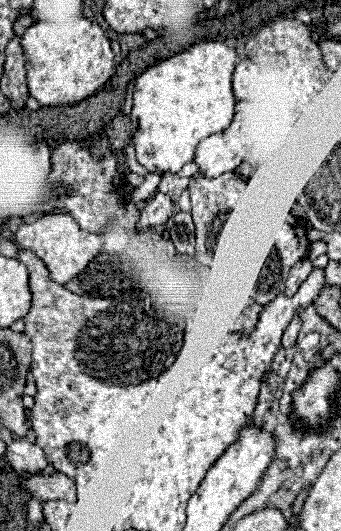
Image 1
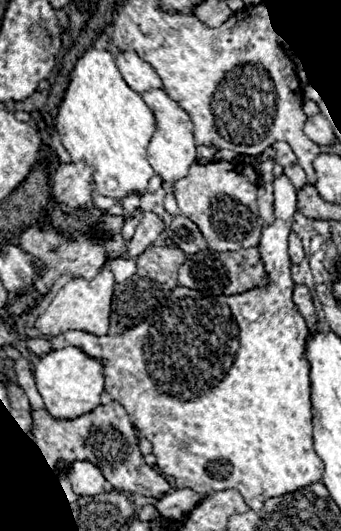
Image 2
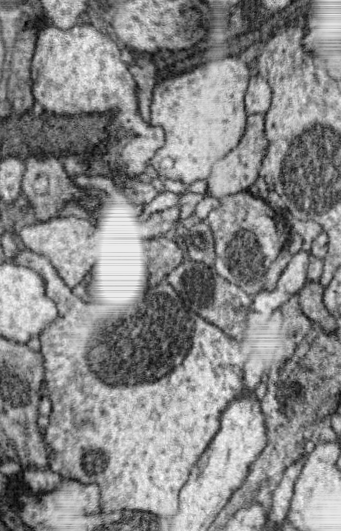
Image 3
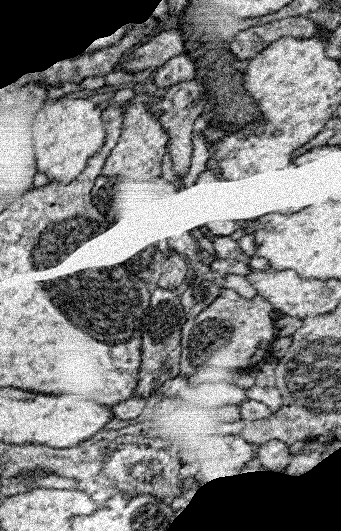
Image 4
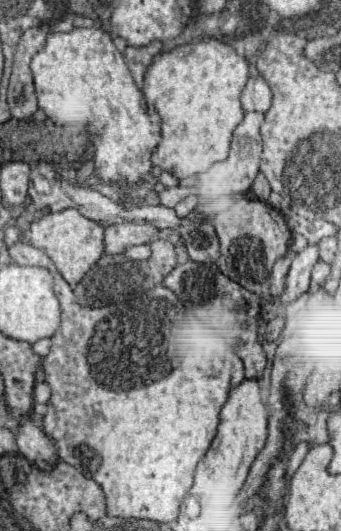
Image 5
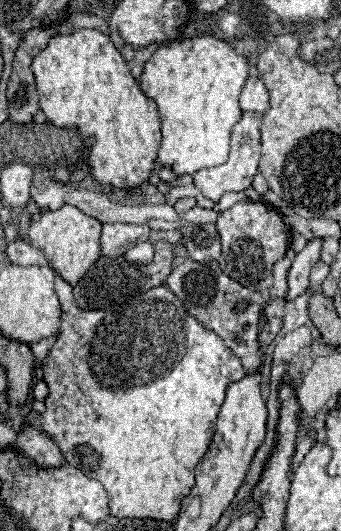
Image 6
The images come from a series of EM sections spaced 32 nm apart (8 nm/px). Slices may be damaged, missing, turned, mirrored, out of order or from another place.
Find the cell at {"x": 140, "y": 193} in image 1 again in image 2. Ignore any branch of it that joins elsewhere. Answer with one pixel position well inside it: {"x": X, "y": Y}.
{"x": 131, "y": 203}

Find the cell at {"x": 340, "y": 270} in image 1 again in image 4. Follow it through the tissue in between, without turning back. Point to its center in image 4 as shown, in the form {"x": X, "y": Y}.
{"x": 228, "y": 413}

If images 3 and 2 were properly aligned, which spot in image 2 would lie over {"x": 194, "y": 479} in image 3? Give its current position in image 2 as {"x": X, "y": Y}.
{"x": 318, "y": 424}

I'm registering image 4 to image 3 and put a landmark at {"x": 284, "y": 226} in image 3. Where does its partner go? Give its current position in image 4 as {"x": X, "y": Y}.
{"x": 258, "y": 364}

